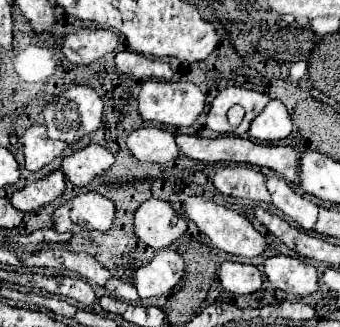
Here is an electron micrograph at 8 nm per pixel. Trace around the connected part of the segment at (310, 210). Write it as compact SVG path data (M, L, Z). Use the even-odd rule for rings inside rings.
M277 177L267 179L267 189L271 193L273 205L279 211L283 211L295 223L299 223L305 231L311 231L315 227L319 207L311 199L305 199L303 195L297 195L283 179L277 179Z

